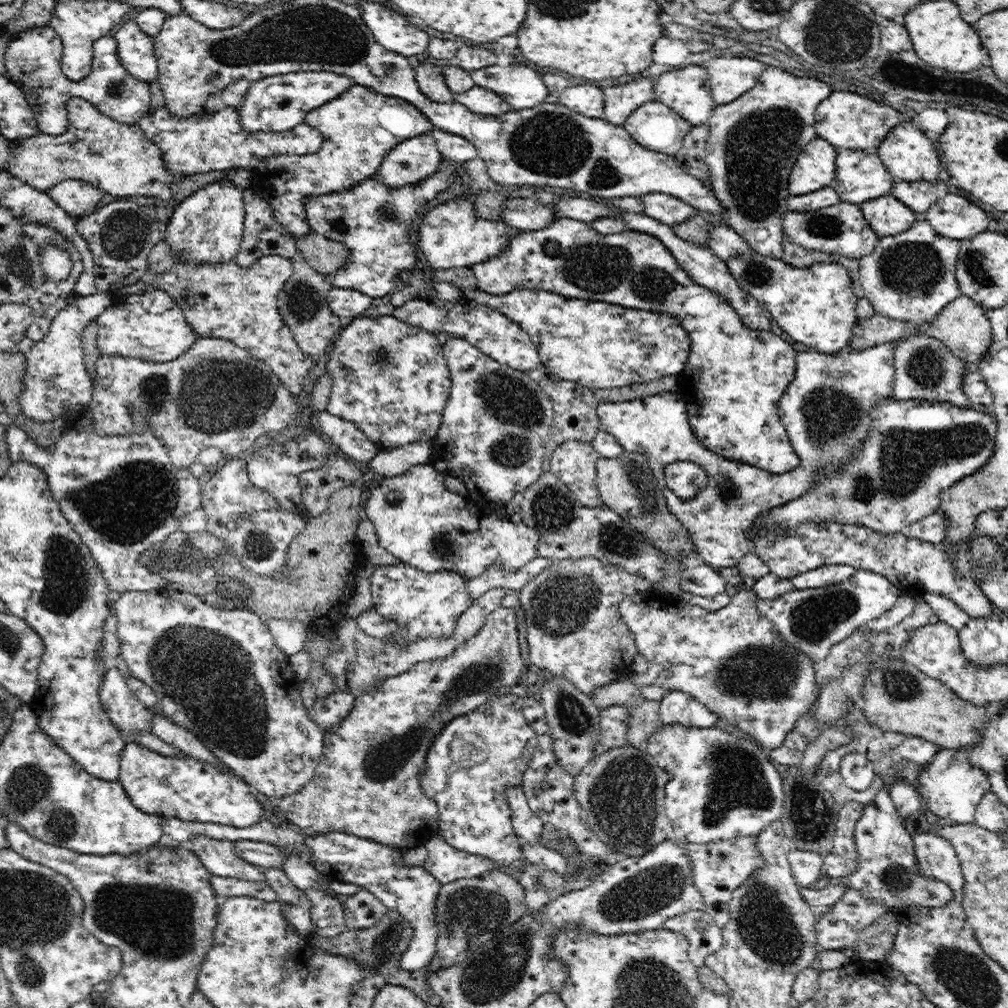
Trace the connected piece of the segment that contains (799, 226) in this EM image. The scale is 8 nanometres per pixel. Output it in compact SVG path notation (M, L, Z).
M842 201L826 208L804 213L788 210L783 217L781 226L783 234L787 235L789 241L802 246L802 248L828 253L828 255L840 254L856 260L871 254L880 238L874 233L870 224L867 224L859 205Z

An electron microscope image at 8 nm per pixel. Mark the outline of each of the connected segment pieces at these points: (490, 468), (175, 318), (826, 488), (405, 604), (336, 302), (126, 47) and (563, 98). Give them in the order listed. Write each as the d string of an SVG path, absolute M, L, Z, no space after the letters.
M453 336L445 343L443 356L450 371L451 389L439 431L430 442L429 463L445 476L460 478L469 491L476 489L477 493L486 497L486 501L496 500L498 504L506 504L514 498L514 494L525 491L538 480L538 476L544 475L543 458L554 416L553 402L528 372L500 364L466 339Z
M156 290L156 292L150 294L150 292L144 292L144 294L134 294L128 296L116 296L115 301L108 308L104 309L99 319L99 331L97 338L97 346L98 351L100 351L100 355L104 356L113 356L119 355L122 357L137 357L142 360L149 360L153 362L169 362L170 360L178 359L178 356L184 355L194 344L196 338L196 333L194 333L194 329L190 327L190 324L186 322L184 313L181 311L181 308L175 303L175 300L167 293L163 292L163 290Z
M892 394L872 408L868 436L862 440L862 446L854 458L828 468L818 466L809 490L798 499L760 512L748 526L746 539L753 544L758 537L785 535L806 521L862 525L882 534L904 532L913 522L940 510L942 492L964 476L974 474L984 462L988 462L994 450L996 433L997 422L986 412L946 402L896 400Z
M397 559L396 564L375 566L370 582L372 608L386 620L396 621L398 630L384 639L396 643L400 651L418 639L453 637L457 618L475 601L467 591L470 578L454 571L422 572L415 566Z
M332 287L328 293L328 307L338 315L344 327L362 316L373 302L372 297L350 289Z
M131 19L124 23L114 38L118 59L124 69L132 77L149 85L155 82L159 72L152 37L147 36Z
M578 84L568 86L559 96L559 103L581 114L604 119L603 89L592 84Z

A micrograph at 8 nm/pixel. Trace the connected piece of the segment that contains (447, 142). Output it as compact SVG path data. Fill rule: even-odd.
M434 128L430 134L435 138L440 154L446 161L462 164L477 157L477 148L463 136Z

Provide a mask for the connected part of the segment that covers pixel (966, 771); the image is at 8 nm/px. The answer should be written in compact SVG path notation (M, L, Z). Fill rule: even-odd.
M970 748L939 749L934 759L919 772L917 790L923 798L923 806L942 818L950 818L957 824L975 822L975 810L982 796L990 790L988 777L982 769L970 763Z

